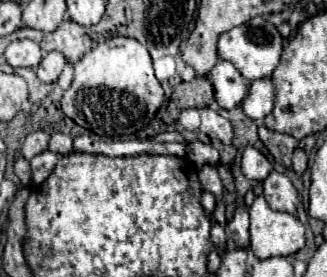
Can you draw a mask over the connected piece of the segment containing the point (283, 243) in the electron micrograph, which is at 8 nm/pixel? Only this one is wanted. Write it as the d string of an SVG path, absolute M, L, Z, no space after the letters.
M256 197L250 207L250 249L258 259L270 259L270 257L290 257L296 255L306 245L304 225L298 221L298 217L290 213L272 211L264 197Z

